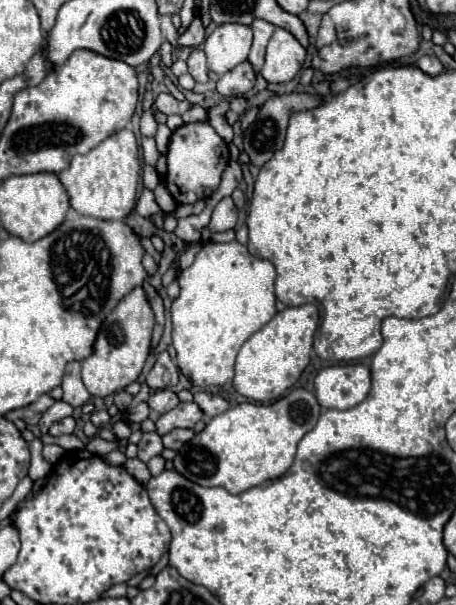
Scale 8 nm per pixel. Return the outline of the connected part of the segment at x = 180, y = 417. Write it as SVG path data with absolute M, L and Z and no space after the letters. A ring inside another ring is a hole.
M180 403L178 407L174 407L172 411L154 417L156 423L156 433L158 435L166 435L176 427L182 429L190 429L196 425L196 421L200 421L204 417L204 413L200 411L200 407L196 403Z

